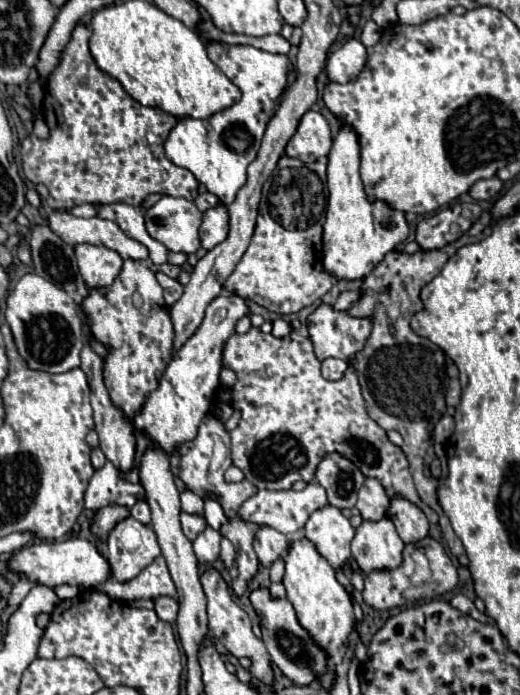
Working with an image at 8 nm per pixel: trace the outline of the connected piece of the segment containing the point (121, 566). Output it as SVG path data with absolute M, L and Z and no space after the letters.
M137 519L119 521L107 535L107 559L113 579L129 581L161 555L157 535L151 525Z

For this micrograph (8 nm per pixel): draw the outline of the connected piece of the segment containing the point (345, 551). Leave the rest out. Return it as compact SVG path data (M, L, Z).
M325 505L319 511L313 511L305 523L305 537L315 543L317 551L329 561L331 567L343 567L351 557L349 543L355 535L349 519L337 507Z

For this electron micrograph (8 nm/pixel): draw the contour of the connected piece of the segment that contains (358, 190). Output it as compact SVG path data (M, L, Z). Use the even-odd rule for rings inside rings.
M341 123L327 165L329 203L323 225L323 263L337 279L363 279L375 265L403 243L409 235L409 225L403 211L391 209L385 201L369 201L363 181L359 177L359 137L355 129Z

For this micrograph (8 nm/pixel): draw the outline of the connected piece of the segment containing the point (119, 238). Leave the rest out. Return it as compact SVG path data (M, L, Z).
M53 211L47 217L47 225L53 229L55 235L59 235L67 245L79 245L79 243L91 243L91 245L103 245L107 249L117 251L123 259L147 259L149 251L141 243L129 239L115 221L91 217L75 217L69 211Z

